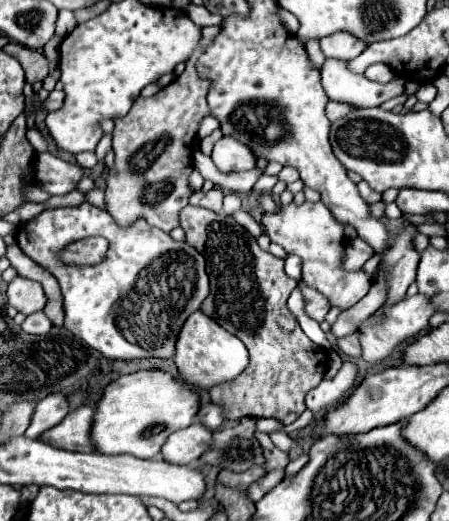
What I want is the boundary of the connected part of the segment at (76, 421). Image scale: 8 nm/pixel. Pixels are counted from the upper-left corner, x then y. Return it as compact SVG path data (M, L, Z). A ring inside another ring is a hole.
M85 405L77 411L71 411L57 427L45 431L41 439L53 447L65 447L67 451L97 451L91 443L95 407Z

